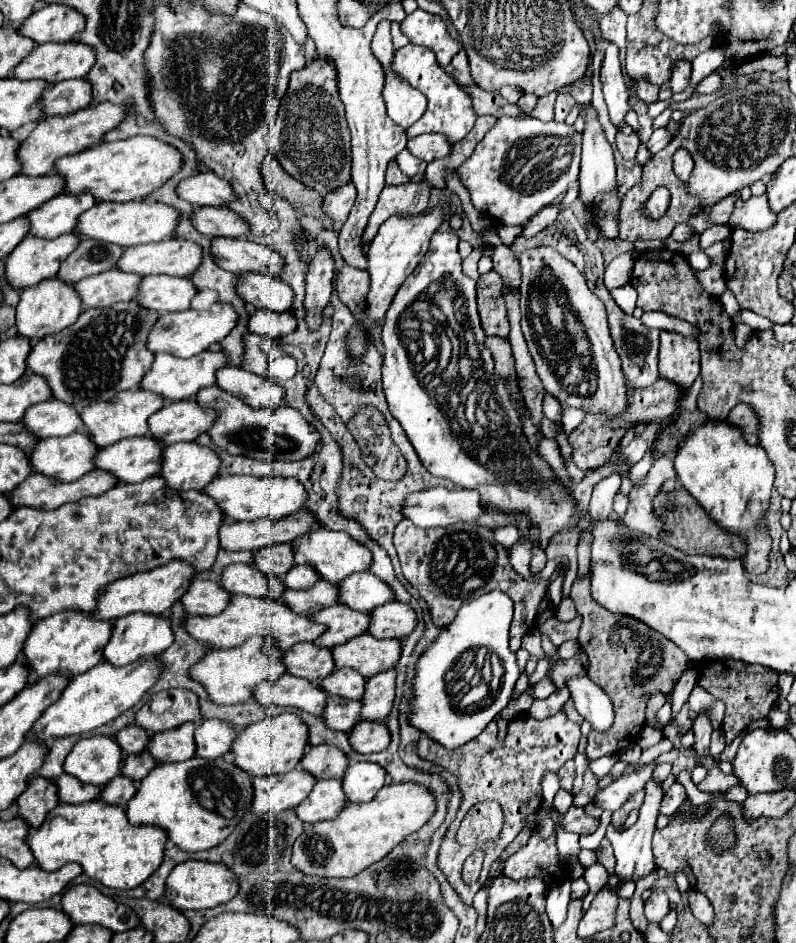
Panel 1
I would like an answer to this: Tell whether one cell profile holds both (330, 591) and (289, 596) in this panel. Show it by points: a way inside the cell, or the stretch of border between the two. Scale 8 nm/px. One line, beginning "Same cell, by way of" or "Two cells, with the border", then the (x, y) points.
Same cell, by way of (310, 599)

